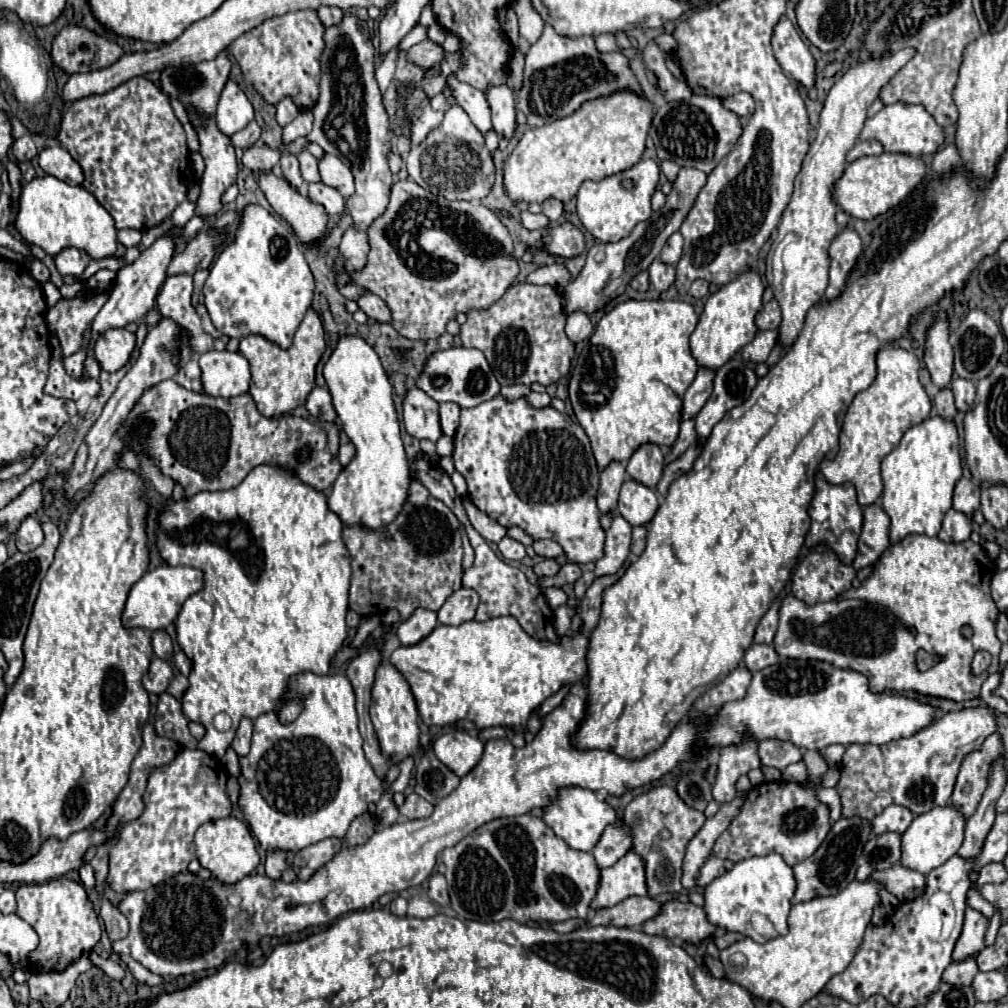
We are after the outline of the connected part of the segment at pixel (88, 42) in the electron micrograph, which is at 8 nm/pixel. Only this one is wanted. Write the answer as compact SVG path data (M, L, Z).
M65 25L51 45L51 61L69 75L109 67L123 55L123 49L103 35L79 25Z

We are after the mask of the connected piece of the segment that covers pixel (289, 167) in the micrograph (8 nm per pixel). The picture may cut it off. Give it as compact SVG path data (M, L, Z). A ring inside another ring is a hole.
M293 153L283 155L281 161L279 161L279 165L281 165L281 173L283 173L283 177L285 177L297 191L303 191L303 195L307 195L307 183L305 183L303 177L301 177L297 155L293 155Z

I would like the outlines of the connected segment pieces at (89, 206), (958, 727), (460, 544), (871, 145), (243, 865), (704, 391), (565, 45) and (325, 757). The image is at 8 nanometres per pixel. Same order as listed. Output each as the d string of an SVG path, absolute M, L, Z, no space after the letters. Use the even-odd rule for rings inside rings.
M51 175L35 177L21 187L13 227L25 243L37 245L49 255L57 255L65 247L77 247L85 249L93 259L103 259L111 257L117 249L115 223L105 207L87 189L71 187Z
M969 707L961 711L945 713L943 717L935 719L931 725L923 727L911 737L901 737L897 741L889 741L883 745L847 745L841 763L841 779L837 789L841 793L843 815L863 815L865 819L877 817L889 803L899 803L903 807L911 807L915 815L927 813L937 805L945 805L951 799L959 769L963 759L979 751L983 741L997 731L997 715L989 707Z
M415 479L411 481L407 507L403 507L385 533L371 535L361 527L349 527L343 531L343 541L349 549L353 569L349 607L361 617L371 617L387 609L397 609L401 619L409 619L419 607L439 611L463 587L463 573L473 565L473 549L463 525L449 507L431 497Z
M869 139L869 141L857 141L853 145L853 149L847 153L847 161L855 161L863 155L881 155L883 153L883 145L875 139Z
M225 817L225 819L217 819L217 821L201 825L195 833L195 845L197 845L197 859L201 867L209 869L225 885L237 883L239 879L253 873L255 867L259 865L257 843L249 827L237 817Z
M701 367L697 371L695 381L691 383L691 387L687 389L685 397L683 397L683 419L695 417L701 407L707 403L707 399L711 397L713 391L713 379L715 379L715 371L709 367Z
M547 23L539 41L525 55L525 83L517 93L517 109L527 115L531 127L541 127L571 115L587 99L611 95L619 89L641 93L637 79L627 67L627 57L619 51L603 55L595 49L595 41L589 35L575 39L563 37Z
M301 673L291 679L291 693L287 697L303 695L303 711L301 715L289 723L281 725L275 713L265 713L255 719L251 753L241 757L241 797L239 803L243 807L243 815L251 825L259 845L265 851L285 849L285 851L301 851L313 843L319 843L327 837L345 837L351 821L367 811L371 801L379 801L383 795L381 781L373 773L367 763L361 745L363 739L359 735L359 719L355 711L355 693L351 681L345 675L315 675Z

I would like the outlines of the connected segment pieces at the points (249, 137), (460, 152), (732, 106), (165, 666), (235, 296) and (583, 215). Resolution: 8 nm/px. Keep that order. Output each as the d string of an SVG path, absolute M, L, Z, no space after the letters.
M251 121L245 129L237 131L235 135L231 135L231 143L235 147L239 147L239 149L247 149L247 147L251 147L259 139L259 135L261 135L259 123L257 121Z
M445 87L443 93L447 97L449 109L445 111L443 123L437 129L433 129L421 145L411 147L411 153L405 161L409 177L419 187L449 201L483 199L495 183L495 165L491 153L485 149L483 135L471 123L467 113L457 105L457 99L451 95L451 87Z
M735 93L731 97L725 97L723 107L733 111L739 117L749 117L755 111L755 103L753 103L749 93Z
M153 657L151 659L151 665L147 669L147 673L143 675L143 687L149 691L149 693L163 693L169 685L173 677L173 669L171 665L165 661L165 659L159 659L159 657Z
M249 203L241 213L241 223L235 231L233 243L225 245L219 257L215 259L215 263L211 265L211 273L203 287L203 297L205 297L205 307L209 311L213 325L223 335L241 339L251 333L257 333L277 343L279 347L287 349L293 341L295 329L299 327L305 311L311 305L313 289L315 289L313 273L303 257L303 251L299 249L295 233L277 217L273 217L265 207L257 203Z
M641 159L627 171L601 181L585 181L577 193L577 215L583 227L603 243L625 239L633 227L651 217L651 195L659 183L659 165L653 159Z

